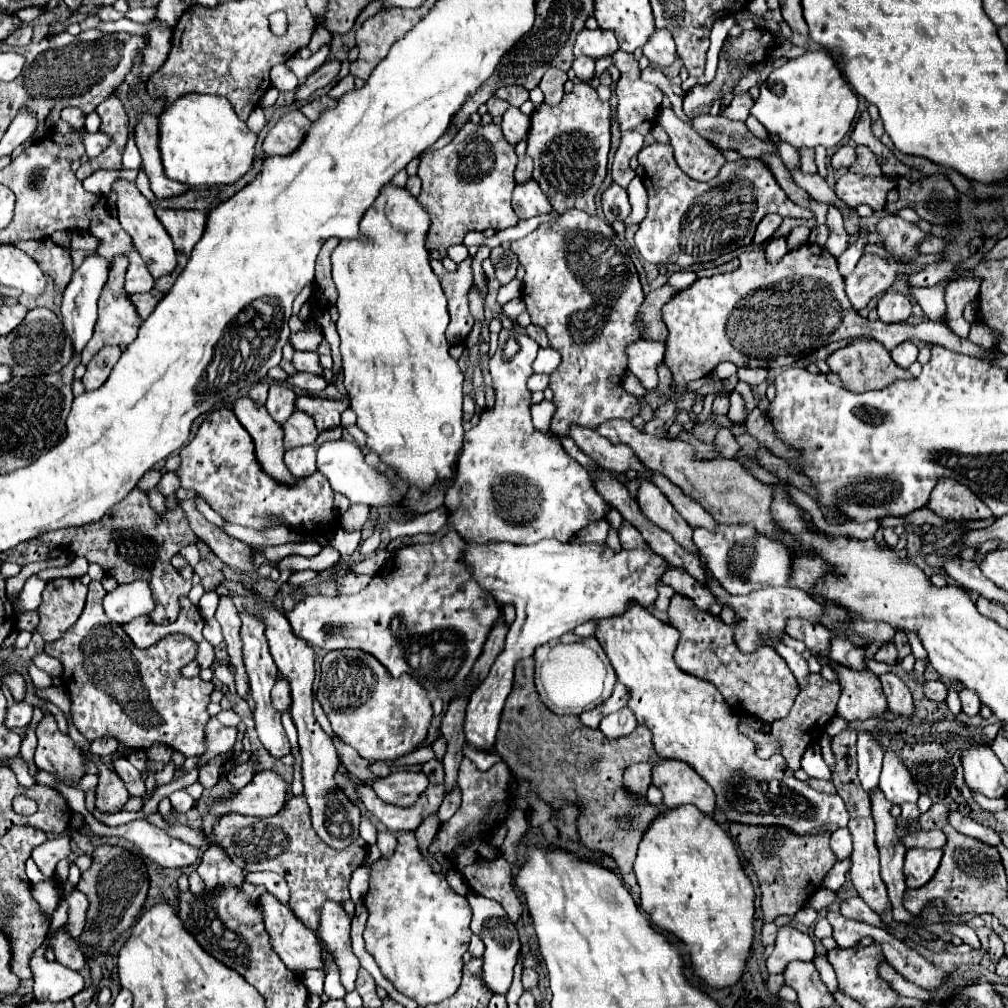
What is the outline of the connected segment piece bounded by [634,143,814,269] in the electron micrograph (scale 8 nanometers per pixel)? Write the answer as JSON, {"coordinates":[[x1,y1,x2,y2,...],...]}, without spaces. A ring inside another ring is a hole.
{"coordinates":[[652,143,650,147,644,147,638,153,638,163,644,167,642,179,648,191,648,213,638,225,634,245,650,263,674,263,682,269,702,265,724,253,732,253,738,247,750,245,758,223,770,213,800,219,814,217,812,211,794,205,778,187,772,173,764,165,758,165,756,159,726,163,718,177,708,183,686,179,674,163,670,145]]}

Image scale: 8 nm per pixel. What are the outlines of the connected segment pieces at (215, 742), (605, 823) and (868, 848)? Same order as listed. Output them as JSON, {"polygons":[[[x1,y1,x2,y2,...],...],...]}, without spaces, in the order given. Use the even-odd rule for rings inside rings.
{"polygons":[[[212,717,206,725,206,737,204,737,206,751,204,751,204,755,200,755,200,761,198,761,196,769,202,769,214,757,230,751,234,747,236,733,238,733,236,727,224,727,216,721,216,717]],[[530,657,516,665,514,687,506,699,496,735,496,753,508,763,514,775,530,779,538,797,552,807,576,805,580,841,588,849,604,851,614,857,620,873,632,871,642,833,660,813,660,809,650,803,644,807,634,805,630,795,622,789,622,773,628,765,660,759,652,745,652,733,646,727,636,727,636,731,622,741,606,741,600,729,586,729,578,715,554,715,540,703,534,689,534,659]],[[844,729,842,733,838,733,834,739,832,739,832,751,836,755,836,767,832,771,832,783,836,787,836,793,844,799,846,803,846,809,850,813,850,823,848,823,848,829,852,833,852,839,854,839,854,851,852,851,852,867,850,867,850,877,852,877,852,883,858,891,858,895,866,901,866,905,876,913,876,915,882,915,888,905,890,905,890,899,888,899,888,891,886,891,886,885,880,877,880,853,878,853,878,847,876,847,876,835,874,835,874,821,872,821,872,805,870,805,870,797,868,793,858,785,858,773,856,773,856,731,852,729]]]}

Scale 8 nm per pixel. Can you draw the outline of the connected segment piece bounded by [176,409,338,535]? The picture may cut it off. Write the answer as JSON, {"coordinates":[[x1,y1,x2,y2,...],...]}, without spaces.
{"coordinates":[[230,409,212,411,202,421,196,437,180,451,180,459,182,463,176,471,180,487,196,491,196,495,204,499,224,521,266,531,270,529,270,521,276,519,298,533,302,531,312,535,328,533,336,519,334,515,338,515,334,507,334,491,320,471,306,479,296,479,294,485,280,483,264,473,254,455,252,437]]}

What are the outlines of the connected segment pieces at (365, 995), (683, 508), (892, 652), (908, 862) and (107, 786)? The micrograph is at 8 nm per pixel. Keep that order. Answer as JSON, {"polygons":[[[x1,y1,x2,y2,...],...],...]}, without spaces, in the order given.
{"polygons":[[[360,967,358,979,356,979,356,991,360,993,364,1007,382,1007,382,999,376,995,376,983,372,975]],[[654,473,654,485,658,485,662,489,662,493,672,501,672,505,676,507,676,511,692,525,692,527,706,527,706,529,714,529,714,519,710,513,706,513,696,501,690,501,690,497,686,497,682,493,682,489,678,489,674,483,670,483,668,479,660,477,660,473]],[[884,643,884,645,880,645,880,649,874,655,874,659,884,661,884,663,896,663,896,655,898,655,896,645,894,643]],[[910,849,906,851,904,859,904,873,906,873,906,883,910,889,920,889,926,885,942,859,942,849]],[[82,749,82,755,98,767,100,783,98,783,98,789,96,789,96,807,98,807,100,811,106,811,106,813,120,811,122,805,124,805,124,803,128,801,128,797,130,797,124,781,118,777,118,773,116,773,114,769,110,769,110,767,102,761,102,757,90,755,86,749]]]}

